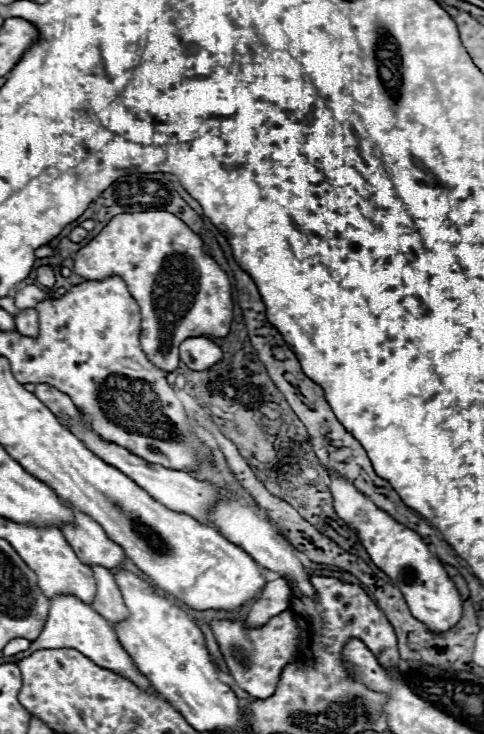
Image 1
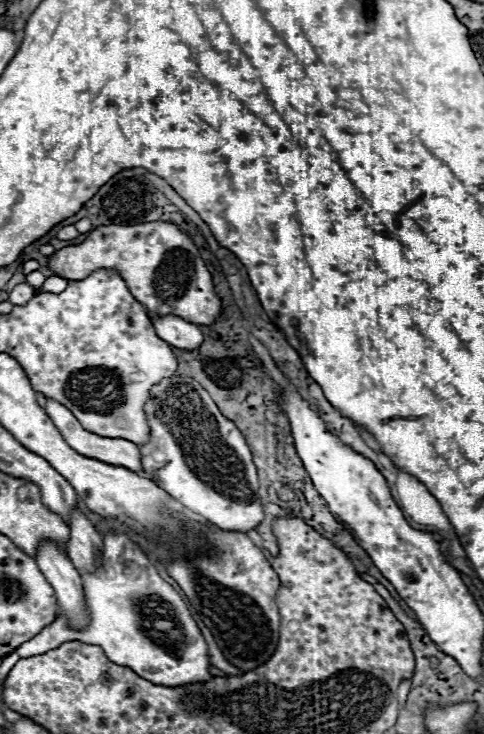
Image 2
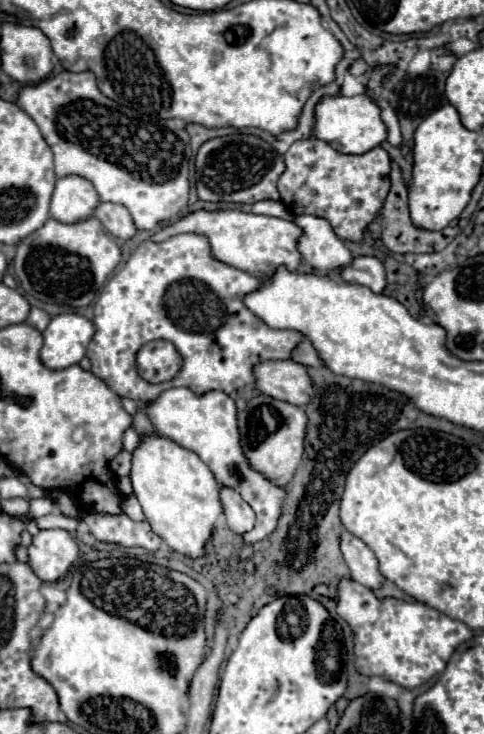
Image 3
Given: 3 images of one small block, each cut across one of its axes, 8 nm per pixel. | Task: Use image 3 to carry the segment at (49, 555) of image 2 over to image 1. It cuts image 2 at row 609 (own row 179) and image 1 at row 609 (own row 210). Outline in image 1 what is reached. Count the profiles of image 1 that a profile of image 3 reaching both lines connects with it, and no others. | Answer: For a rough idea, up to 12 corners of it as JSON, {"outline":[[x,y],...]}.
{"outline":[[56,596],[32,650],[76,648],[160,696],[112,624],[76,596]]}

